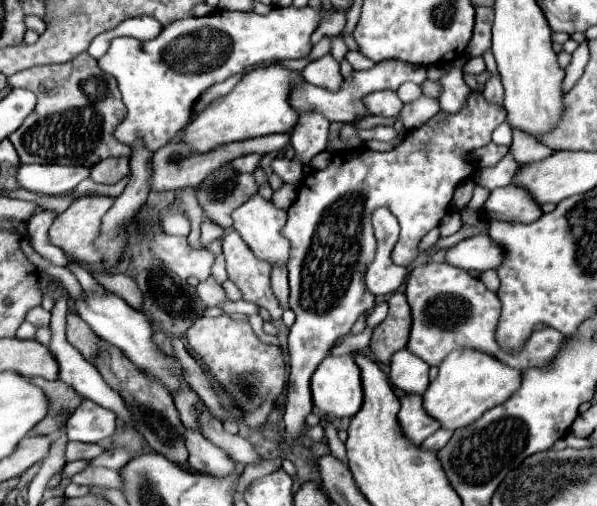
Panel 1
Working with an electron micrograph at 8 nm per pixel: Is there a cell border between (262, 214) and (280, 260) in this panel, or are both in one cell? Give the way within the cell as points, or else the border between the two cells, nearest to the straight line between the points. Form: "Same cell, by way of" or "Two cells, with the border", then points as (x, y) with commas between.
Same cell, by way of (266, 244)

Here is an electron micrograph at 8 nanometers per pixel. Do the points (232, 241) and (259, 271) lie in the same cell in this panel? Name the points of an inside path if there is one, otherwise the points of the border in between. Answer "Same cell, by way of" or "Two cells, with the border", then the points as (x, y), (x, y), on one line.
Same cell, by way of (248, 258)

